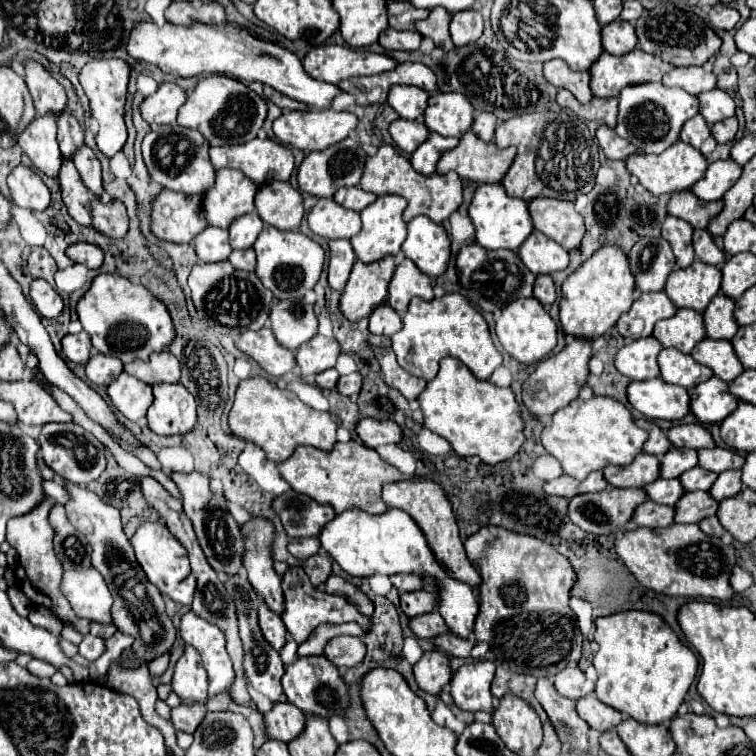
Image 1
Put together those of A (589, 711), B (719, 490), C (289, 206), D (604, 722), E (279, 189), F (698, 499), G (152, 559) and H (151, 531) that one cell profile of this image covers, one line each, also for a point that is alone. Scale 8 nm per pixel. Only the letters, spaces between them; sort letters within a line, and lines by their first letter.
A D
B
C E
F
G H

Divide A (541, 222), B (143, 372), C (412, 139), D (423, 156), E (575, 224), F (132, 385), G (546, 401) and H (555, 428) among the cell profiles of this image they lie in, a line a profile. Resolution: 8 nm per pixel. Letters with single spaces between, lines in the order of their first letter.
A E
B
C
D
F
G
H

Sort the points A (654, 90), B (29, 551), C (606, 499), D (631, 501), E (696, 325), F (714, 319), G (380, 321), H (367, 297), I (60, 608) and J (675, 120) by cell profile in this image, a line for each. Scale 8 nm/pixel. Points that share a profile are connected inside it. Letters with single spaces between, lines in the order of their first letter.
A J
B I
C D
E
F
G
H

